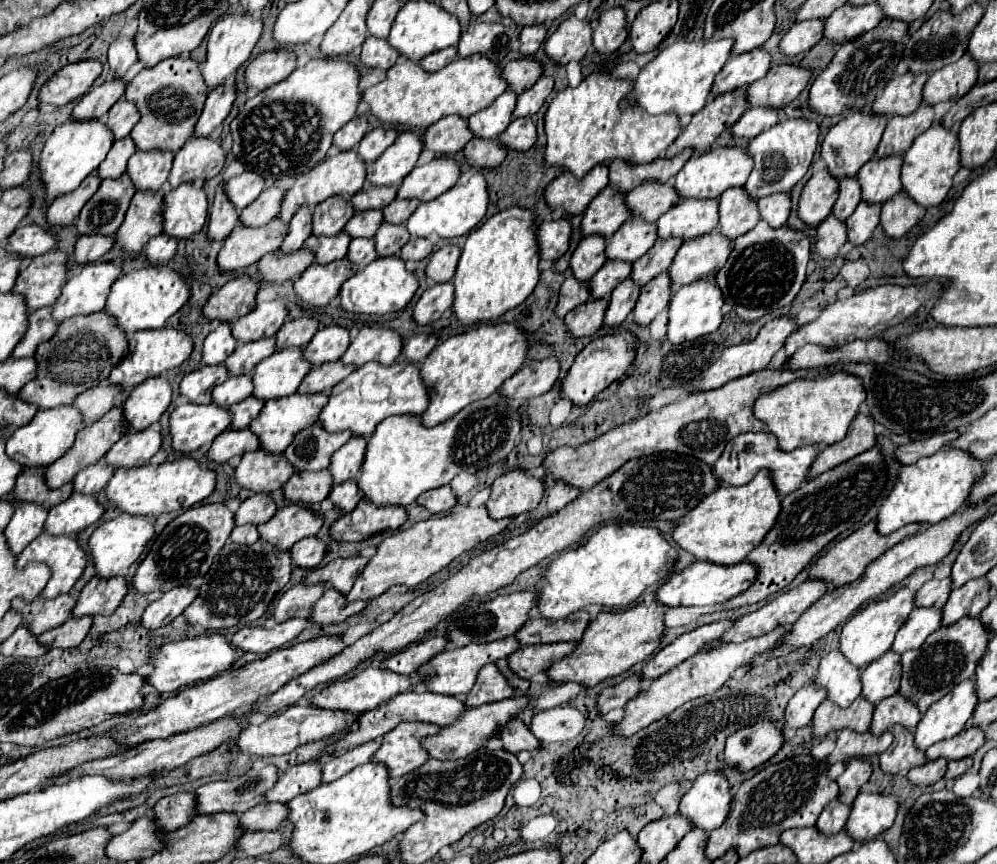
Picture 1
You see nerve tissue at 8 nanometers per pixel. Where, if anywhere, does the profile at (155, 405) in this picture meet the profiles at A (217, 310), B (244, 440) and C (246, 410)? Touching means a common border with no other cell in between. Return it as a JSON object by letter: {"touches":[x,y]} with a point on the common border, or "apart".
{"A":"apart","B":"apart","C":"apart"}

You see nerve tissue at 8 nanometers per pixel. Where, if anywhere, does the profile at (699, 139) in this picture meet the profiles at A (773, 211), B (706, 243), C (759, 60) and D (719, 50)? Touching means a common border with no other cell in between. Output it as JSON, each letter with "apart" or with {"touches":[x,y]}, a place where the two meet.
{"A":"apart","B":"apart","C":{"touches":[727,91]},"D":{"touches":[703,107]}}

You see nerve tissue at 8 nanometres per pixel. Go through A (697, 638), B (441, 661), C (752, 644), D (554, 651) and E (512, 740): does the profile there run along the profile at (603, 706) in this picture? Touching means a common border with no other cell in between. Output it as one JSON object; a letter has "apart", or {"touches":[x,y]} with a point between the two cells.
{"A":{"touches":[642,678]},"B":"apart","C":{"touches":[635,695]},"D":"apart","E":"apart"}

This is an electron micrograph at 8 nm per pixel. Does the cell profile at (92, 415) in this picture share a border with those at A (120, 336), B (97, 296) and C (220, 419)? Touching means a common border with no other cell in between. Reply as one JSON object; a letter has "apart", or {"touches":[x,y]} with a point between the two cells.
{"A":{"touches":[86,390]},"B":"apart","C":"apart"}

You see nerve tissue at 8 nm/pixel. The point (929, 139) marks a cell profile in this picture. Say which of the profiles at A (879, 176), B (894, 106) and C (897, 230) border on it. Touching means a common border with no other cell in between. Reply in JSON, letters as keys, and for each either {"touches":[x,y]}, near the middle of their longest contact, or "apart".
{"A":{"touches":[901,171]},"B":"apart","C":{"touches":[914,199]}}

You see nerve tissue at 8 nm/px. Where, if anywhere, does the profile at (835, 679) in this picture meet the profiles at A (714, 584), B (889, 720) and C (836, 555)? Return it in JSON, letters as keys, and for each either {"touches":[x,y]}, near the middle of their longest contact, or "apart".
{"A":"apart","B":"apart","C":"apart"}

